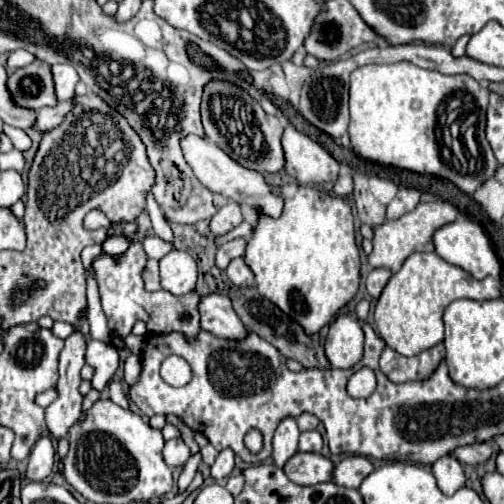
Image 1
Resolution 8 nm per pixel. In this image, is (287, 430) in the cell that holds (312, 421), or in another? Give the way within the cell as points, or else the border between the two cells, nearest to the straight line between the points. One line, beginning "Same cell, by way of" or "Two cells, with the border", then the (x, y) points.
Two cells, with the border (295, 417), (298, 428), (301, 430), (301, 432)

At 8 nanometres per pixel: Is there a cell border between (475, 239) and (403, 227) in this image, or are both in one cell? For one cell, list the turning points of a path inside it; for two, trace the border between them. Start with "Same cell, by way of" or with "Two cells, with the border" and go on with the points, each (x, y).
Two cells, with the border (435, 252), (432, 238), (436, 230), (439, 230), (444, 224), (449, 224), (456, 220), (459, 213)

